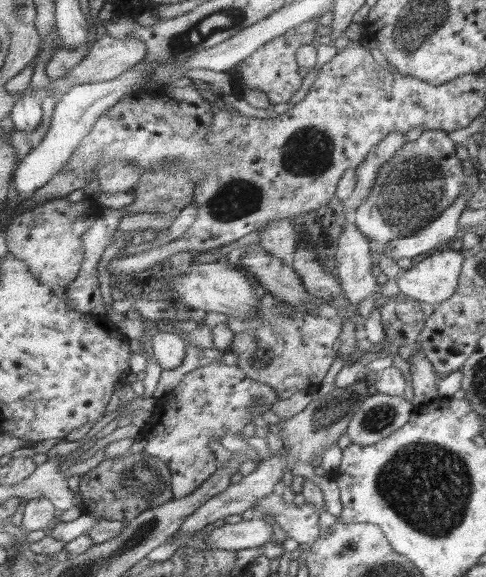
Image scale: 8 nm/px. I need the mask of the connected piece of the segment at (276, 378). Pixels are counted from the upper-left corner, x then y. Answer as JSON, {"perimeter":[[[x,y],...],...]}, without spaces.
{"perimeter":[[[266,291],[258,310],[260,315],[255,317],[250,316],[250,318],[244,318],[242,321],[229,317],[226,322],[227,327],[235,335],[228,350],[235,352],[238,356],[236,365],[244,369],[248,377],[258,382],[270,384],[278,391],[278,395],[282,399],[290,398],[292,394],[296,394],[300,390],[315,390],[328,376],[328,373],[332,370],[332,365],[336,362],[338,341],[342,329],[344,329],[342,328],[344,320],[340,316],[328,319],[300,311],[298,307],[291,306],[280,296],[275,296],[272,291]]]}

